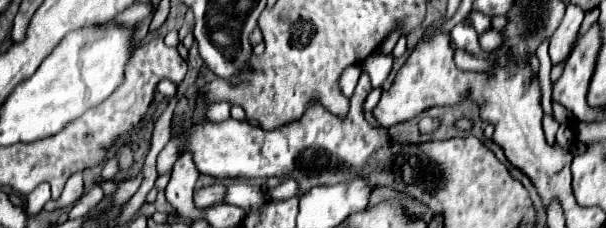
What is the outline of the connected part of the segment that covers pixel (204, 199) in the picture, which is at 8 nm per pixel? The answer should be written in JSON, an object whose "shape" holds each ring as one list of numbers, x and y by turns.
{"shape":[[213,184,213,186,207,186,207,188,199,188,193,194,193,204,197,208,211,206,211,204,219,202,223,198,223,194,225,194,225,186,223,184]]}

